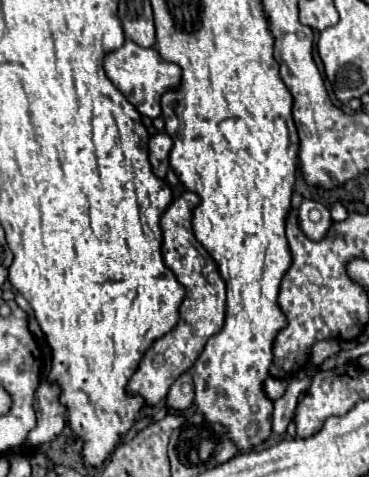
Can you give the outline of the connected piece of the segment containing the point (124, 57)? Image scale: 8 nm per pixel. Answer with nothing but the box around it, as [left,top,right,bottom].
[105,40,181,118]

